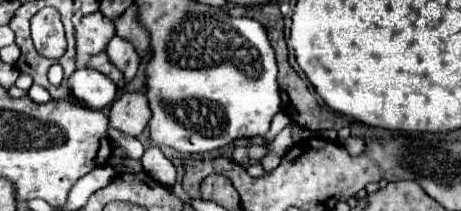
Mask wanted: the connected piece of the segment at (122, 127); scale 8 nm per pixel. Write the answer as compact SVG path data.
M144 90L124 92L118 100L114 100L108 118L110 126L120 130L124 136L138 138L152 118Z

